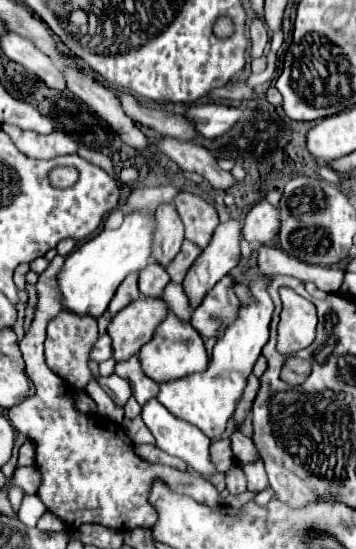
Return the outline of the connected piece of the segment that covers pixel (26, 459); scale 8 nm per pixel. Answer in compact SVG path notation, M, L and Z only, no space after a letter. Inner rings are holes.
M26 440L20 448L18 466L34 466L34 444L30 440Z

